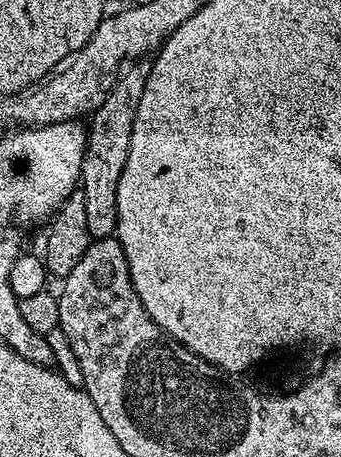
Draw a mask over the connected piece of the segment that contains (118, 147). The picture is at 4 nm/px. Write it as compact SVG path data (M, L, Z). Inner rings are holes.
M132 61L115 79L113 88L101 103L101 108L97 108L94 114L90 115L89 125L86 127L87 147L81 160L79 177L81 188L85 192L85 213L92 239L110 238L115 234L117 184L121 180L121 172L129 156L133 120L137 116L137 104L141 104L141 92L145 92L145 80L150 71L150 61Z

